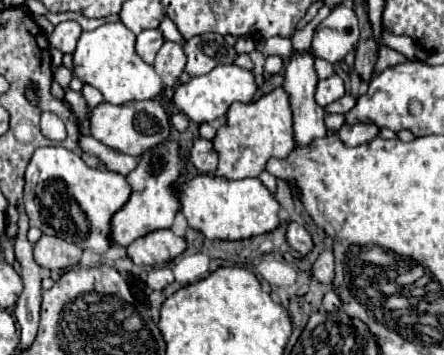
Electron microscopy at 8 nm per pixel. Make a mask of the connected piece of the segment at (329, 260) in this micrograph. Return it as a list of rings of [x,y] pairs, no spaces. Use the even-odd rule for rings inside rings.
[[[330,248],[318,256],[318,260],[312,266],[312,272],[314,272],[314,278],[320,280],[322,284],[332,282],[332,278],[334,278],[334,252]]]

